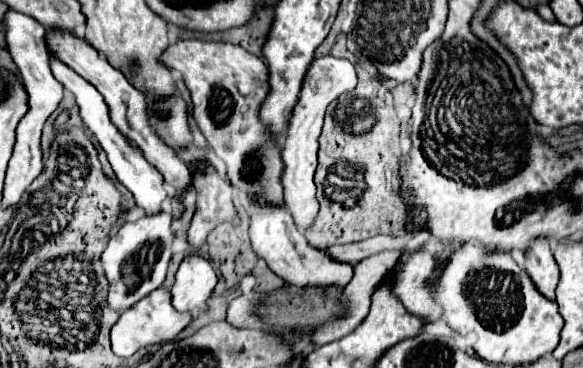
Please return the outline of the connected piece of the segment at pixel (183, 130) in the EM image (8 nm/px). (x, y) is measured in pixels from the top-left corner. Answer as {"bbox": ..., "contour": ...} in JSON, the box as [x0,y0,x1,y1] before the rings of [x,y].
{"bbox":[149,93,193,149],"contour":[[[175,93],[175,99],[167,99],[167,103],[159,103],[159,107],[167,107],[171,115],[169,119],[159,119],[155,111],[149,109],[149,121],[155,127],[155,133],[173,149],[187,149],[193,145],[193,135],[189,127],[189,113],[187,103],[179,93]]]}

